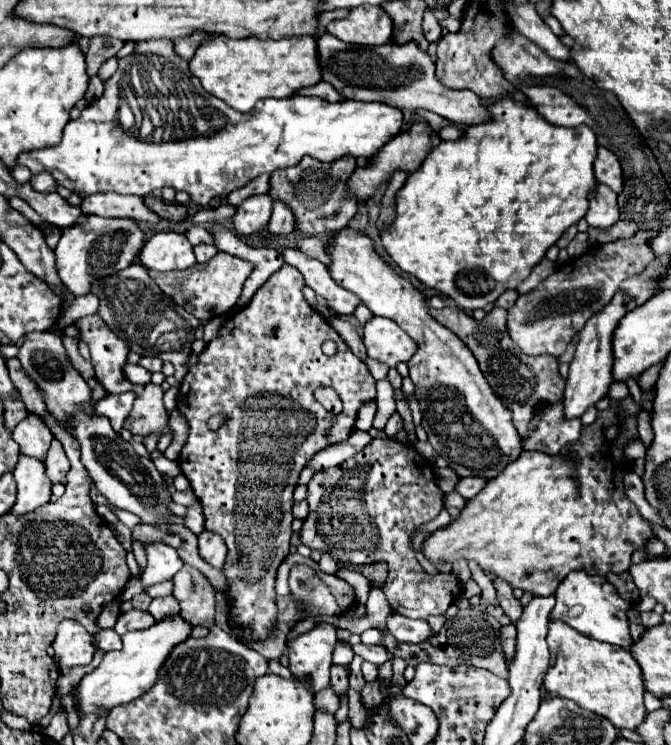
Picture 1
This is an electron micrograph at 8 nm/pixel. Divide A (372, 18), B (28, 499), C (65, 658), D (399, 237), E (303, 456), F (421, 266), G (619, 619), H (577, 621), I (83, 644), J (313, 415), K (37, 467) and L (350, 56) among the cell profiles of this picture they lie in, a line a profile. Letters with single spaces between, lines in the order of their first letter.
A
B K
C I
D F
E J
G H
L

